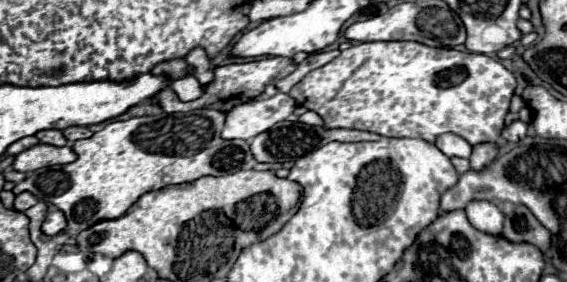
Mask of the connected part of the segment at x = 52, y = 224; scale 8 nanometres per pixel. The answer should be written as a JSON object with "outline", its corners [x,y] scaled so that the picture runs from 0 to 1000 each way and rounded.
{"outline":[[[93,745],[93,752],[86,752],[86,759],[79,766],[79,787],[76,787],[76,809],[72,809],[72,816],[76,816],[83,837],[97,837],[97,830],[111,823],[115,801],[118,801],[118,780],[115,780],[111,752]]]}

